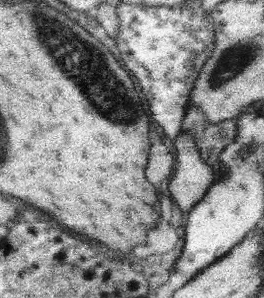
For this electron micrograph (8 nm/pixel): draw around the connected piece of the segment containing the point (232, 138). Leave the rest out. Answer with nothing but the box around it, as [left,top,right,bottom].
[183,106,238,183]

